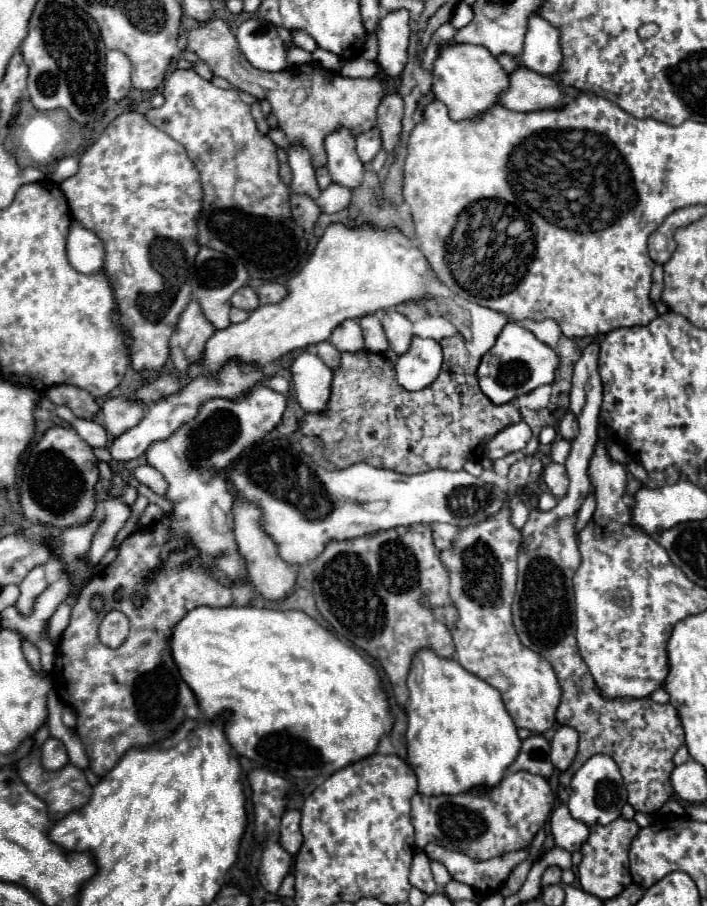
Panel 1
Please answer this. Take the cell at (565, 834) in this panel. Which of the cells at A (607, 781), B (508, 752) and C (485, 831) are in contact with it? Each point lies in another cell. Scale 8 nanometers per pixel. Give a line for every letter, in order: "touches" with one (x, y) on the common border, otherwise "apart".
A: touches (574, 817)
B: apart
C: touches (552, 810)

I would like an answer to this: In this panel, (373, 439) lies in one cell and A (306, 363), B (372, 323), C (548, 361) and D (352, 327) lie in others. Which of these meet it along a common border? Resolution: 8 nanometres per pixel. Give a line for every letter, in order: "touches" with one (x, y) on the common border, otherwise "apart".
A: touches (327, 399)
B: touches (373, 351)
C: touches (483, 391)
D: touches (351, 351)

